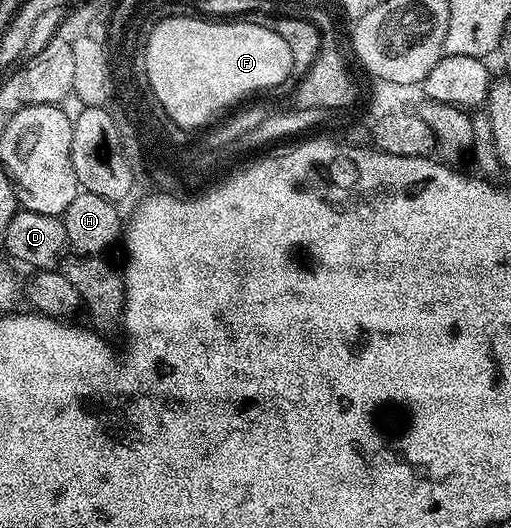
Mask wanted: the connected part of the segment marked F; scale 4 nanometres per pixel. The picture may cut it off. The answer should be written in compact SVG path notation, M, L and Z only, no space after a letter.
M168 17L165 21L157 20L155 22L154 31L147 34L148 46L143 46L143 52L146 57L145 73L149 77L149 85L156 85L155 93L162 95L164 105L172 112L172 117L178 119L178 124L196 125L198 119L206 116L206 111L211 109L220 109L222 103L227 100L232 101L238 99L243 102L245 99L251 98L251 93L256 93L259 89L272 89L275 85L280 85L284 80L292 77L292 60L290 59L290 47L286 47L282 35L278 35L267 24L259 25L256 21L244 21L248 19L206 19L203 21L200 17Z

